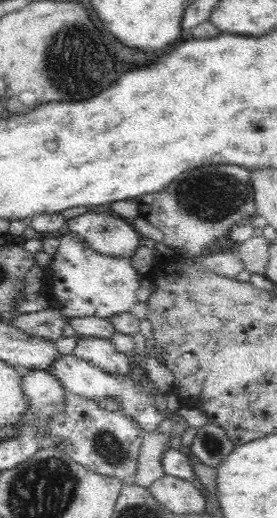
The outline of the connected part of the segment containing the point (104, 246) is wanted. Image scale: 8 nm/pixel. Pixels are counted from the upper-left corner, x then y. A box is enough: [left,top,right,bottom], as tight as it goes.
[64,212,138,259]

